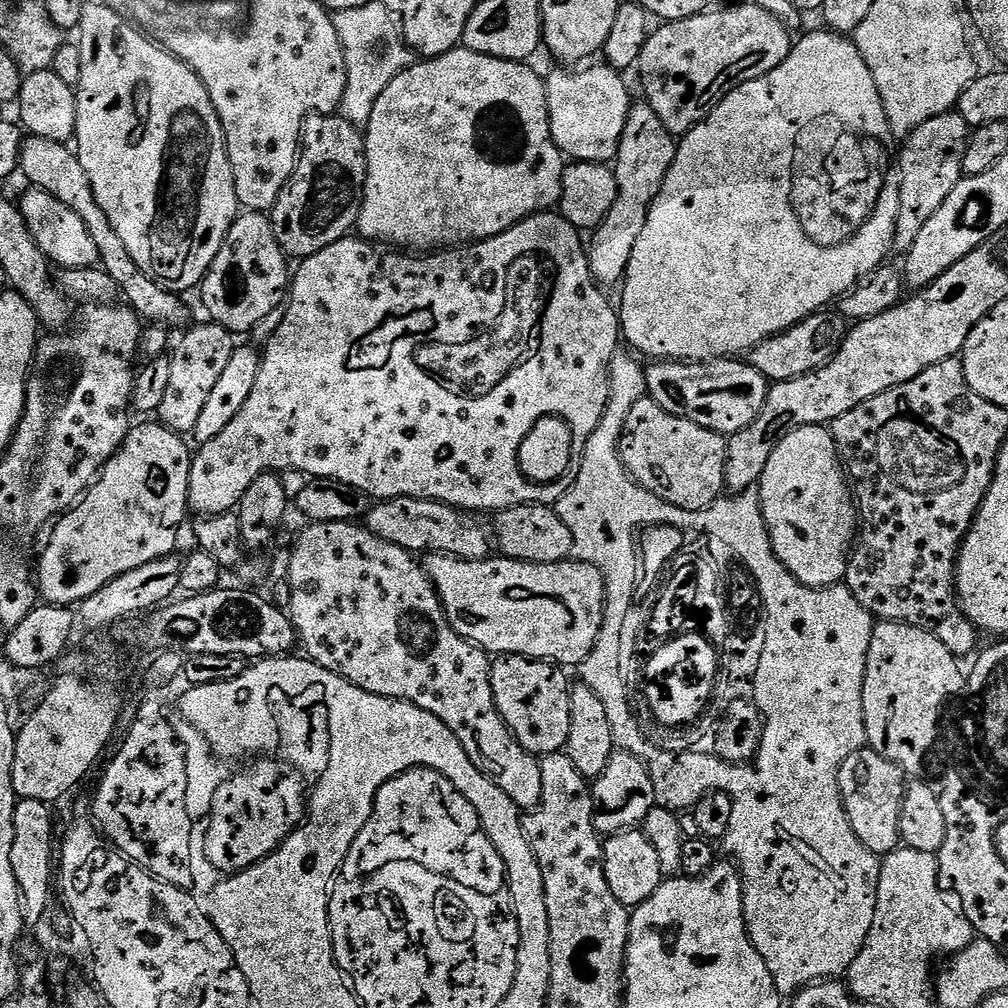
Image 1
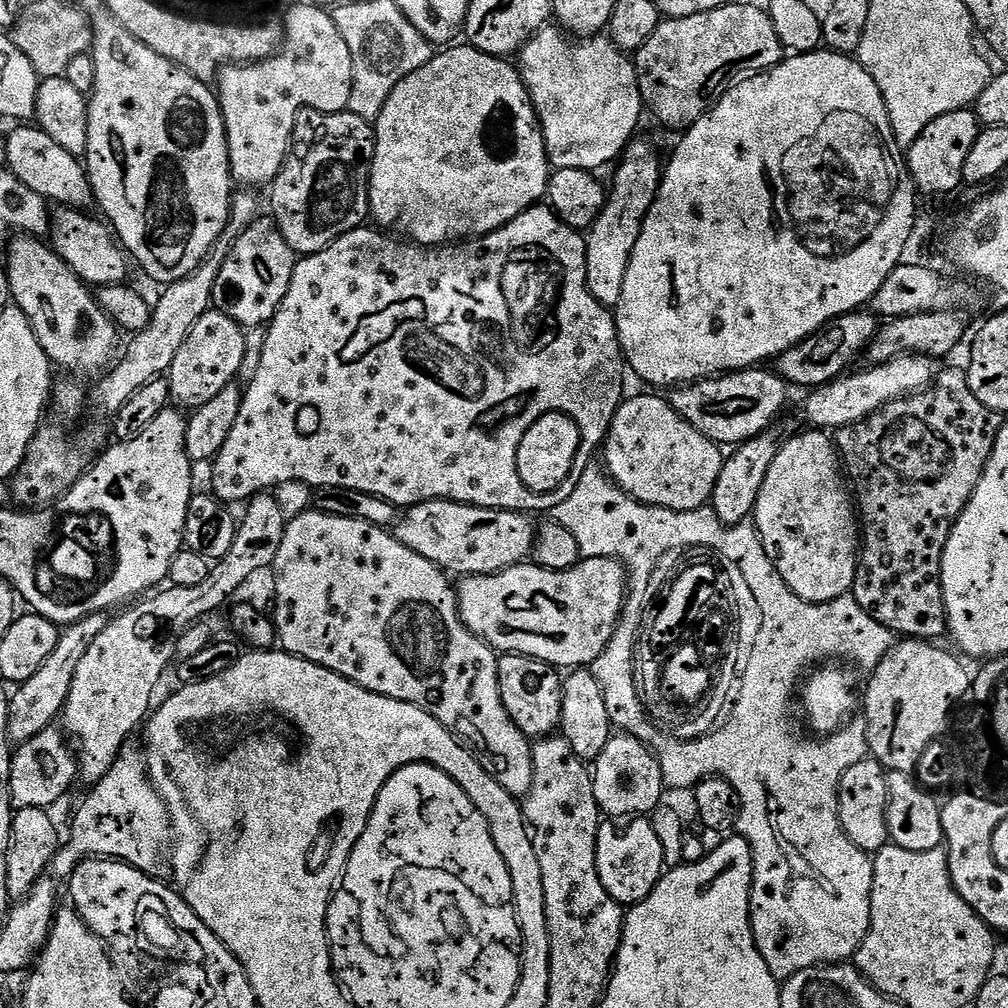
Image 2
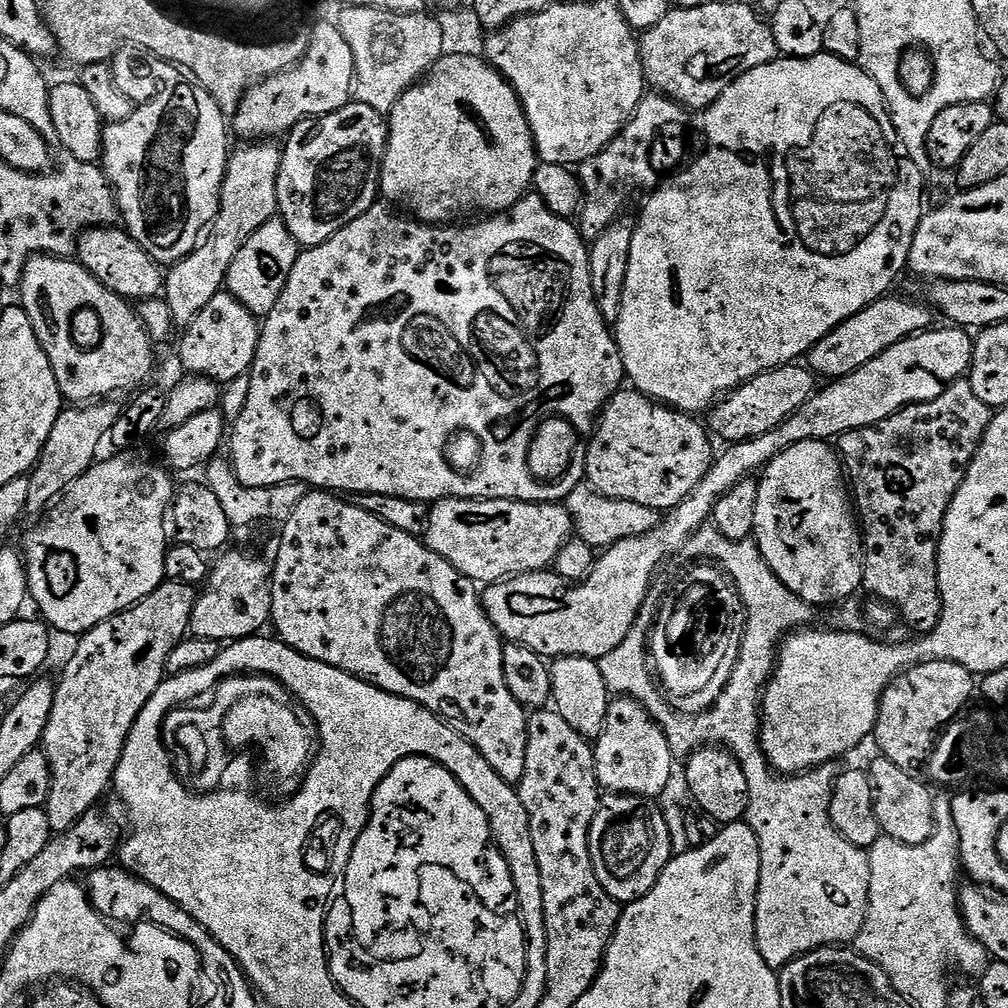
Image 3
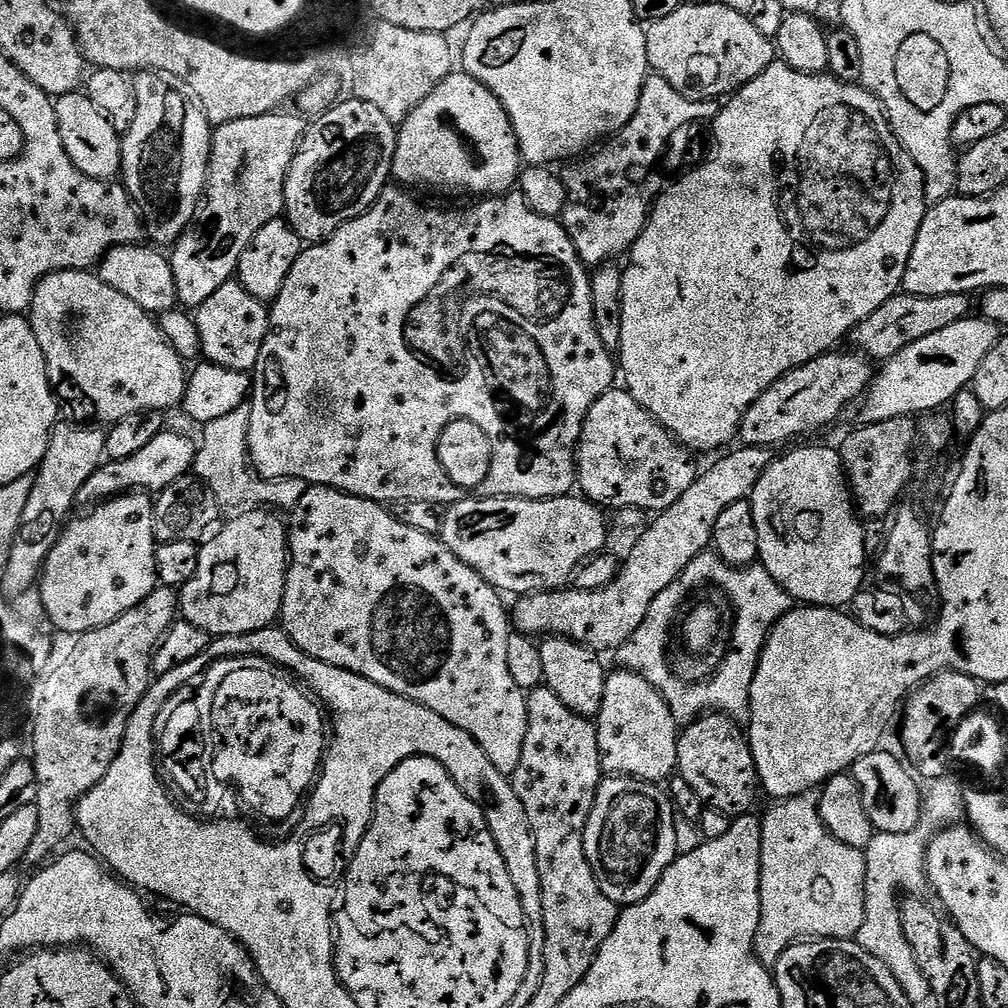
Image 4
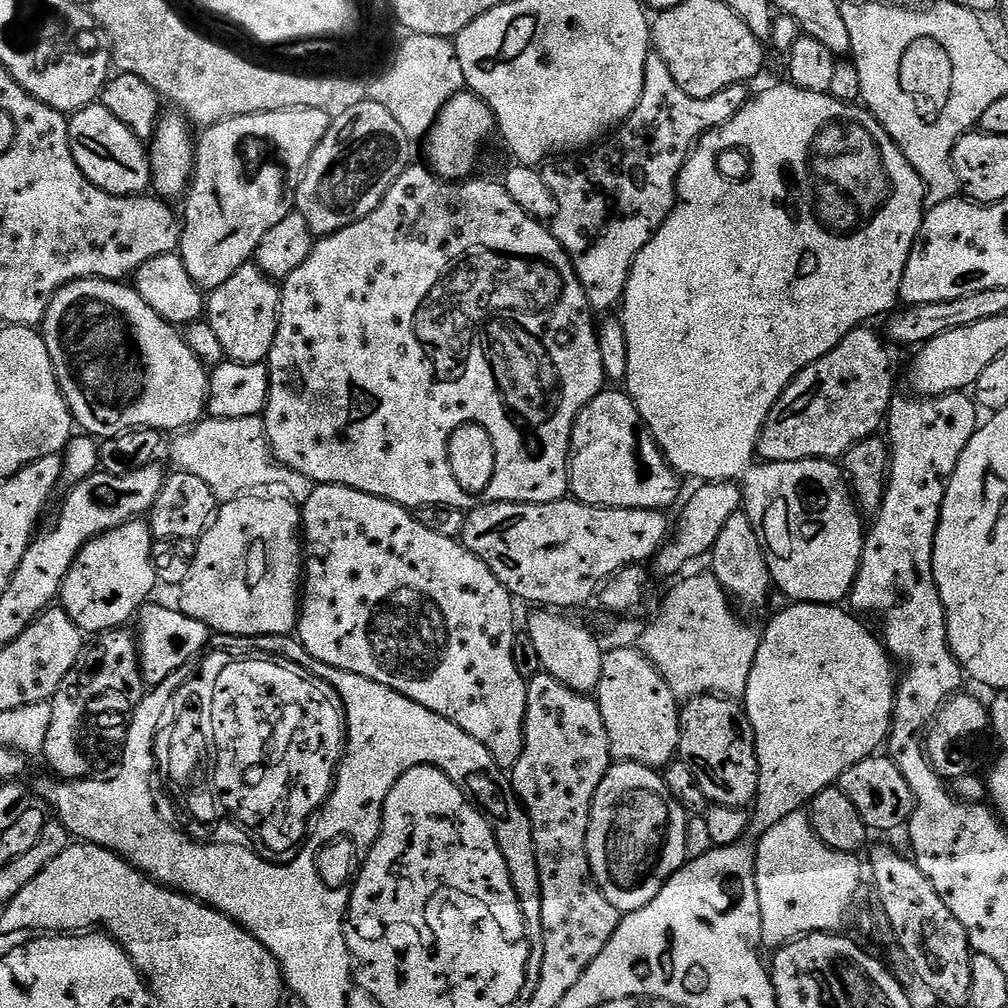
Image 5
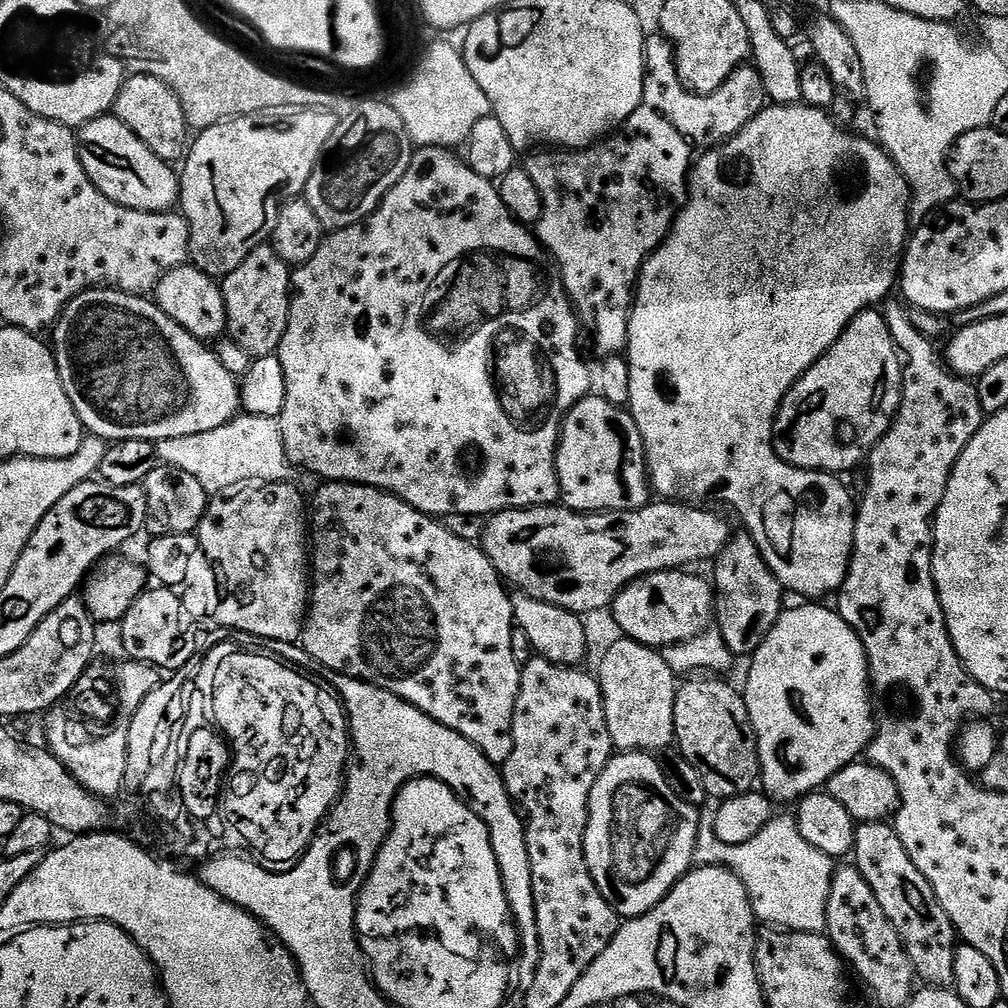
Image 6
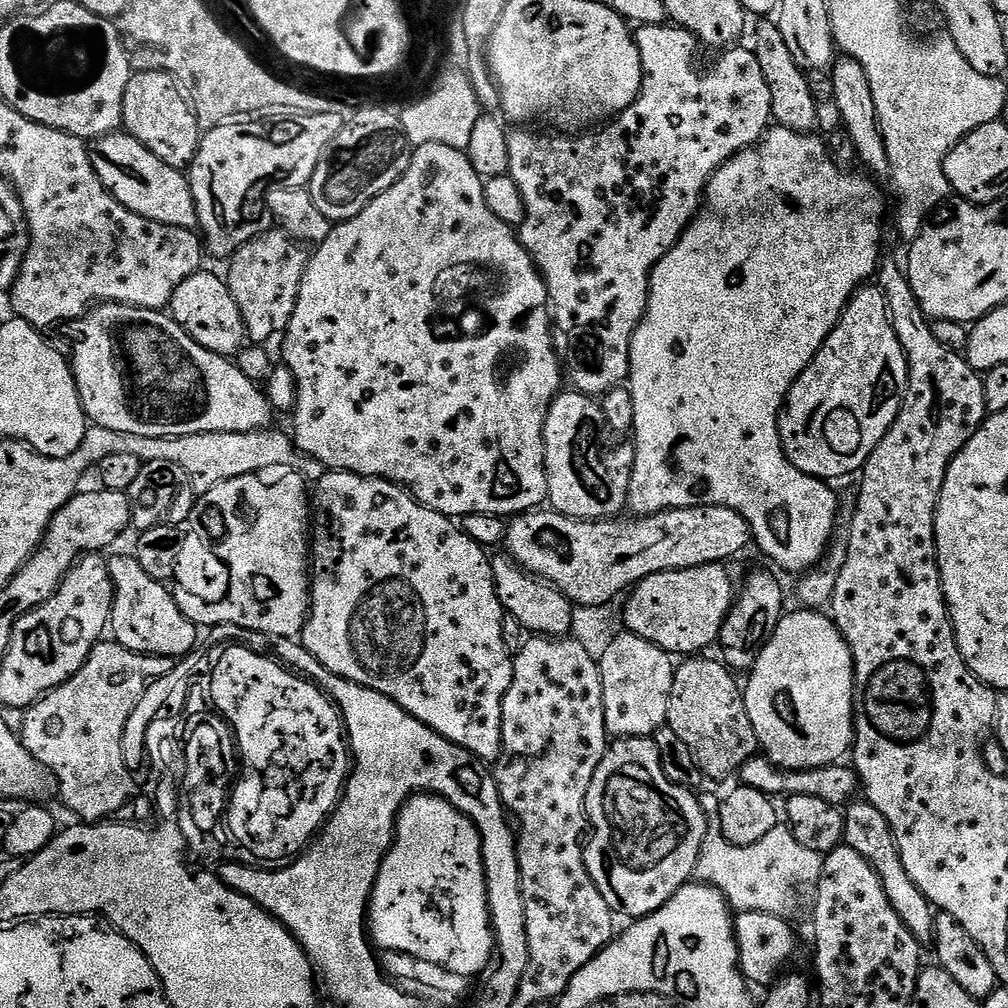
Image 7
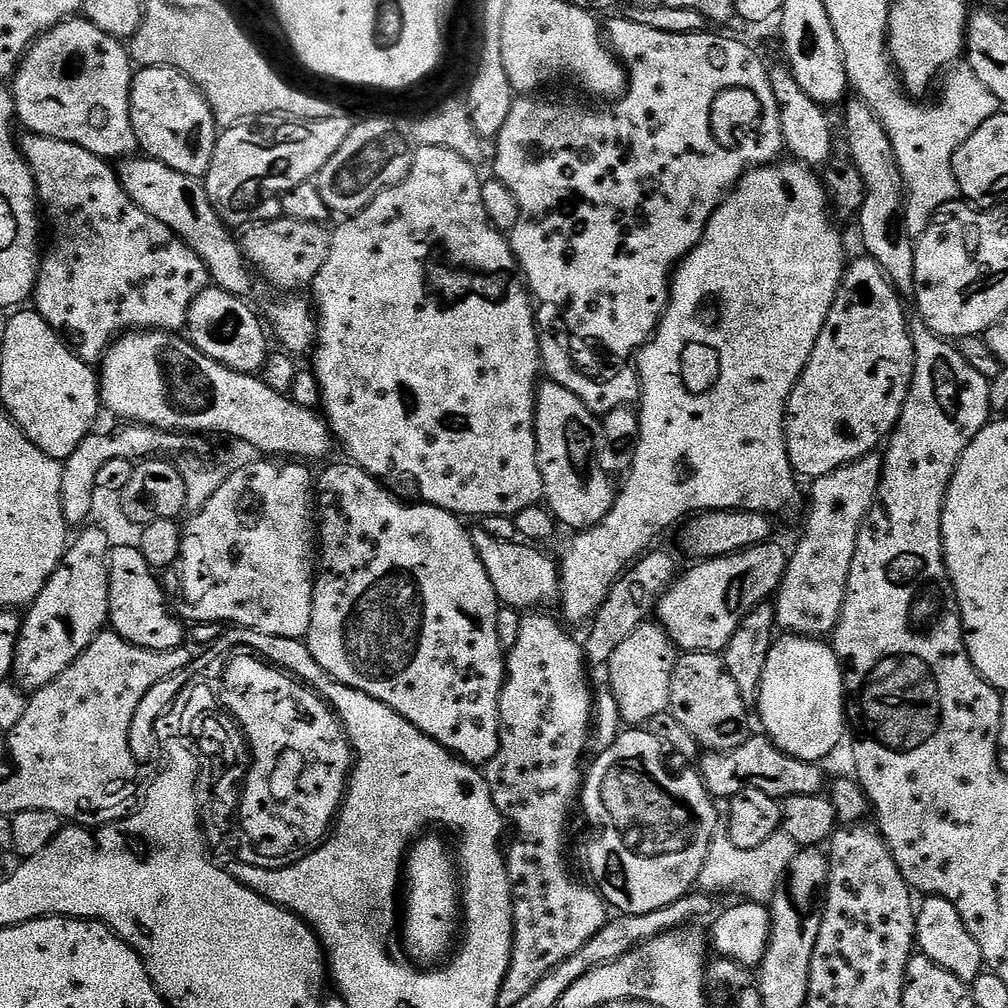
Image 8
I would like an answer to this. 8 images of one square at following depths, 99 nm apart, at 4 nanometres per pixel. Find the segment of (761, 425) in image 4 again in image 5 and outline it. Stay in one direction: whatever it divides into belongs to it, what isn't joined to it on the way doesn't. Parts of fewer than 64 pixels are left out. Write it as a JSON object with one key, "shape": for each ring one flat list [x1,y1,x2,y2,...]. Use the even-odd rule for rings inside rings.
{"shape":[[861,326,858,328,855,328,854,331,852,331,850,334,846,334,846,338,842,342,838,342,838,346,834,346,834,350,830,350,830,354,826,354,822,358,818,358,818,362,814,362,810,366,806,366,803,370,801,370,796,377,792,379,790,382,790,386,787,390,782,393,780,397,777,398,777,400,774,402,774,406,771,408,771,410,768,411,768,417,766,418,766,422,764,423,764,428,760,432,760,437,758,438,758,442,756,443,756,451,758,453,759,459,764,462,798,462,799,460,806,460,809,462,823,462,826,460,835,460,839,461,841,458,843,458,850,449,853,448,854,445,856,445,858,442,862,442,863,440,875,437,877,435,876,432,879,430,881,431,882,425,885,423,888,410,892,407,892,401,894,399,894,393,892,393,892,360,890,357,888,357,888,352,886,349,884,349,885,341,882,339,880,341,880,336,876,332,871,332,871,327,868,326]]}

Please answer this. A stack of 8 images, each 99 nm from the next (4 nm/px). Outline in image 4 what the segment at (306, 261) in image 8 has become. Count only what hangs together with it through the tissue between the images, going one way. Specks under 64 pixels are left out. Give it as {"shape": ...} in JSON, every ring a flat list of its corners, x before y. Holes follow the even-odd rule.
{"shape":[[233,278,218,286,194,312,198,338,202,338,203,359,209,364,226,366,226,370,251,373,258,354,262,354,262,342,266,342,268,313,265,301,254,298,254,294,241,286,239,279]]}

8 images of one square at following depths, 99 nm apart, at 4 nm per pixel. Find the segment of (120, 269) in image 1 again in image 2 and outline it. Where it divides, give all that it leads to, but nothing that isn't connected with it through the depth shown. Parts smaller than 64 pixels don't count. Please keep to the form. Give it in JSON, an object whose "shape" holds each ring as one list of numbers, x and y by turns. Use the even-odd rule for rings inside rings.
{"shape":[[16,126,13,132,7,133,6,168,22,182,22,186,30,186,34,194,60,206,71,206,77,210,87,209,93,203,92,187,88,181,88,173,81,157,70,154,70,150,58,146,50,134,46,134,39,126]]}

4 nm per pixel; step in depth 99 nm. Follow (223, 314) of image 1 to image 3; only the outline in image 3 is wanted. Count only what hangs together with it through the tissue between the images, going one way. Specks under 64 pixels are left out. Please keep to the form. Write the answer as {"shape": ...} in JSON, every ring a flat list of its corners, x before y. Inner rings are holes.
{"shape":[[268,220,261,228,254,230,254,234,250,234,246,246,238,250,238,258,230,262,226,291,238,298,238,302,242,302,242,306,246,306,253,316,268,316,270,310,274,310,274,302,278,302,286,286,286,278,290,278,290,270,294,270,294,262,300,257,301,251,301,245,297,244,283,220]]}

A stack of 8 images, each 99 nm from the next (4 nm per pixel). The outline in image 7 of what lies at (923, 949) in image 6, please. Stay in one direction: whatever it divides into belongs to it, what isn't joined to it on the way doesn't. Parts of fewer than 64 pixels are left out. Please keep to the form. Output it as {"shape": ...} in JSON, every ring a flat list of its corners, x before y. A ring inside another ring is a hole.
{"shape":[[864,798,847,805,844,812,844,844,858,850,858,854,862,854,872,863,878,878,882,878,882,886,886,890,886,898,890,898,890,906,898,910,898,918,906,922,910,934,914,934,918,941,931,941,936,930,937,913,922,894,922,890,914,886,910,874,906,874,906,866,902,866,896,839,890,830,890,822,882,818,882,810,878,810]]}

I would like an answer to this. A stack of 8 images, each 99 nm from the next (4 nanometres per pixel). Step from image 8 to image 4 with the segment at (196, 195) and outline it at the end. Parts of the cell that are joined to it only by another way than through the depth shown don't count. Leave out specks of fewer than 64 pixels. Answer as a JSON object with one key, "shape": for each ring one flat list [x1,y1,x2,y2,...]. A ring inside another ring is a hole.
{"shape":[[83,91,67,92,64,96,55,97,54,103,58,114,58,134,62,134,62,146,66,146,70,162,90,178,115,181,121,175,121,133,110,126,106,114,102,114,102,110,98,110]]}

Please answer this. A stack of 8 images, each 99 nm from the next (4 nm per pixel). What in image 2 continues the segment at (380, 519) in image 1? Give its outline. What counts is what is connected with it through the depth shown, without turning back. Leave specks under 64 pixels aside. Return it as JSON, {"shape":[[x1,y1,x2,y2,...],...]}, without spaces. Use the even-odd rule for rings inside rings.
{"shape":[[427,500,414,504,397,519,394,535,402,542,402,546,410,546,414,554,422,554,439,568,457,577,489,576,515,564,525,563,533,555,536,542,537,525,532,524,533,517,522,512,507,512,501,508,479,508,473,504,459,504,453,500]]}

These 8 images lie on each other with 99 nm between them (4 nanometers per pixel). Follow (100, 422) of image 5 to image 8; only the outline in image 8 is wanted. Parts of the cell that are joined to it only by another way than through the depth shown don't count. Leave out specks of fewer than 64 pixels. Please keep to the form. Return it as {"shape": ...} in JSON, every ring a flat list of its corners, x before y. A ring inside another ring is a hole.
{"shape":[[133,330,112,341,98,365,100,402,120,420,166,432,201,434,221,432,254,446,268,458,295,458,300,462,320,460,334,449,334,437,319,411,298,406,291,395,266,386,256,374,235,372,225,364,199,352,192,341,180,334,155,330]]}

